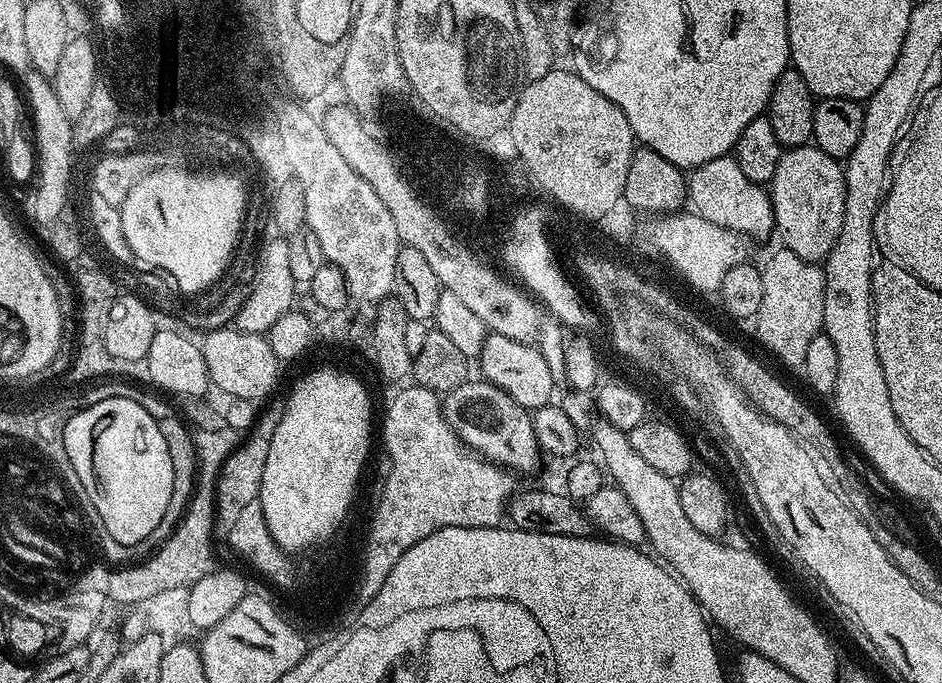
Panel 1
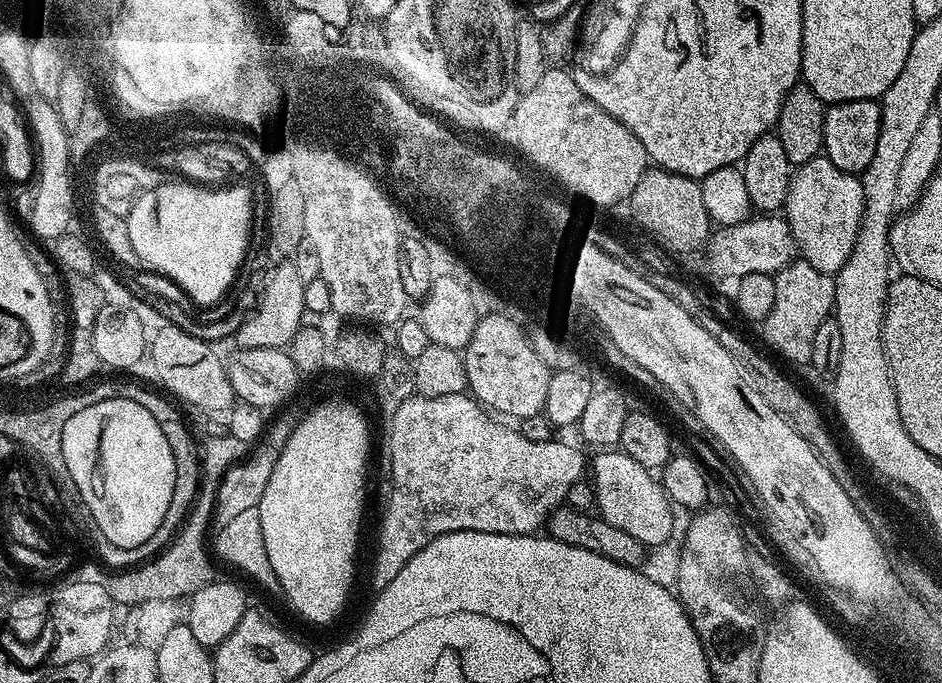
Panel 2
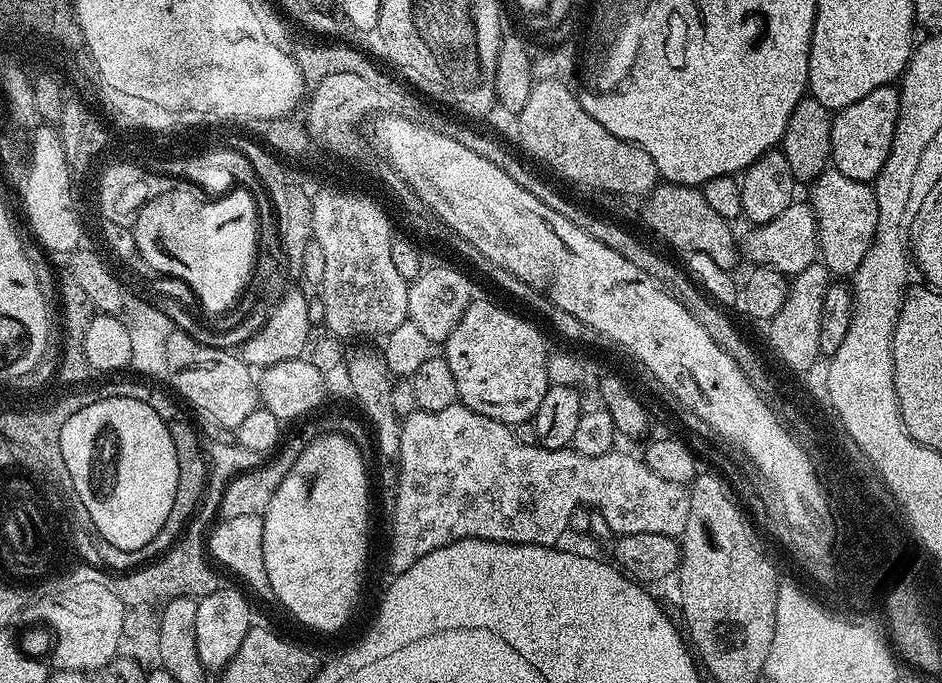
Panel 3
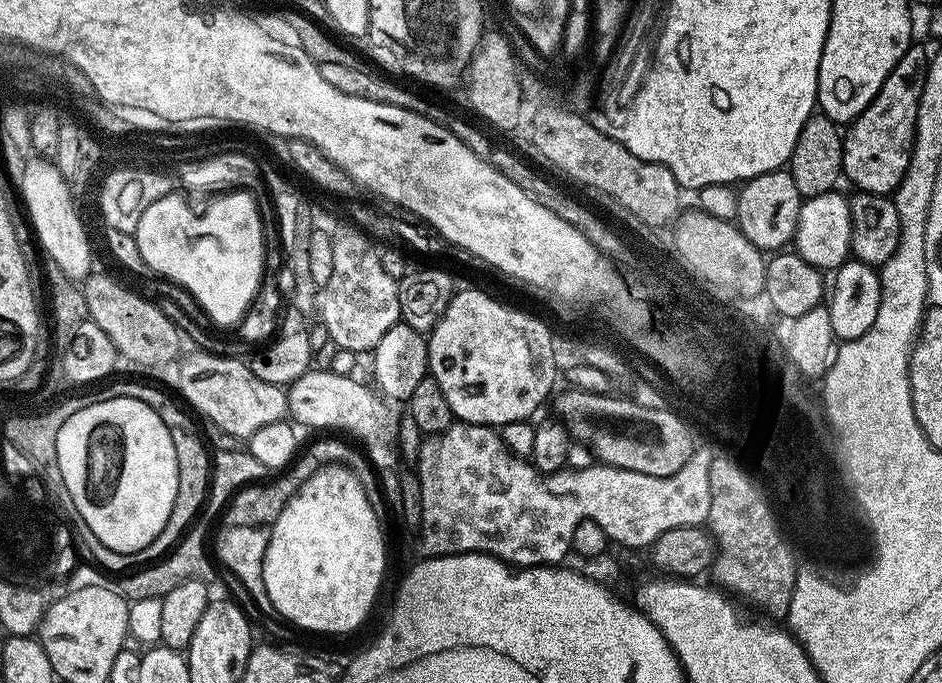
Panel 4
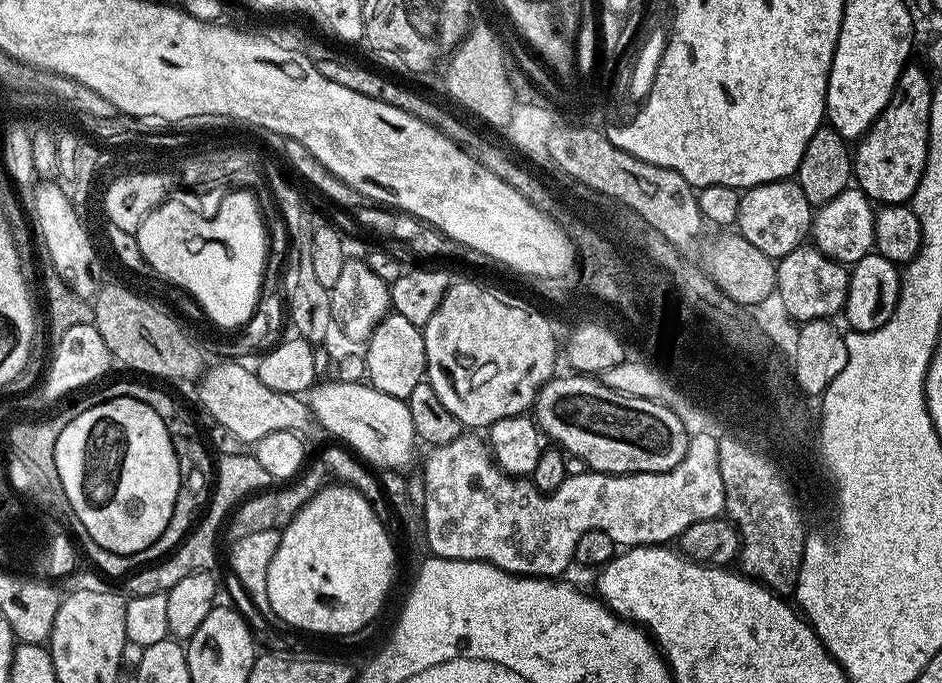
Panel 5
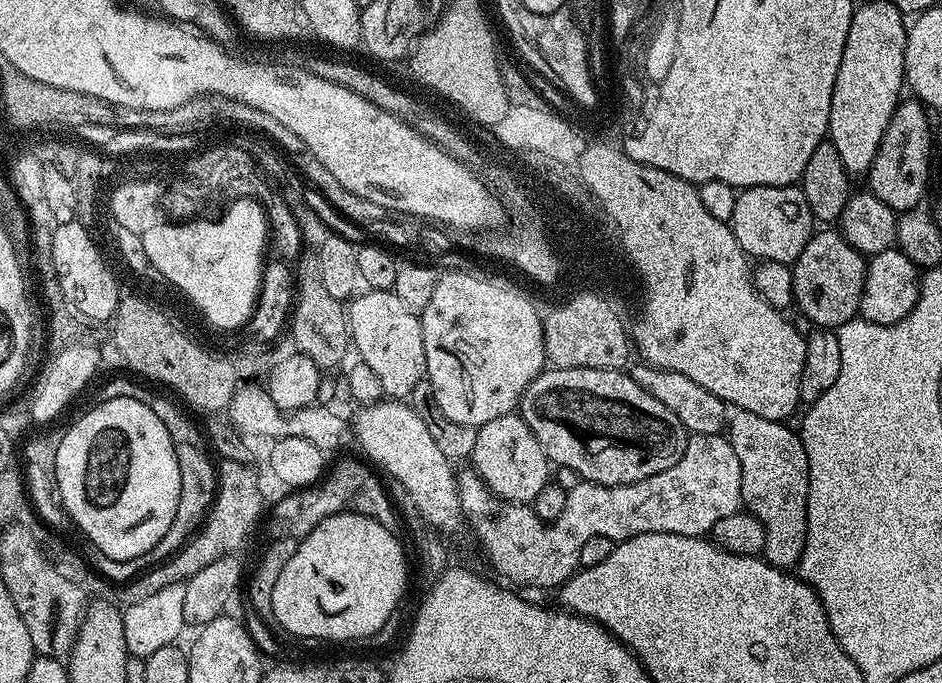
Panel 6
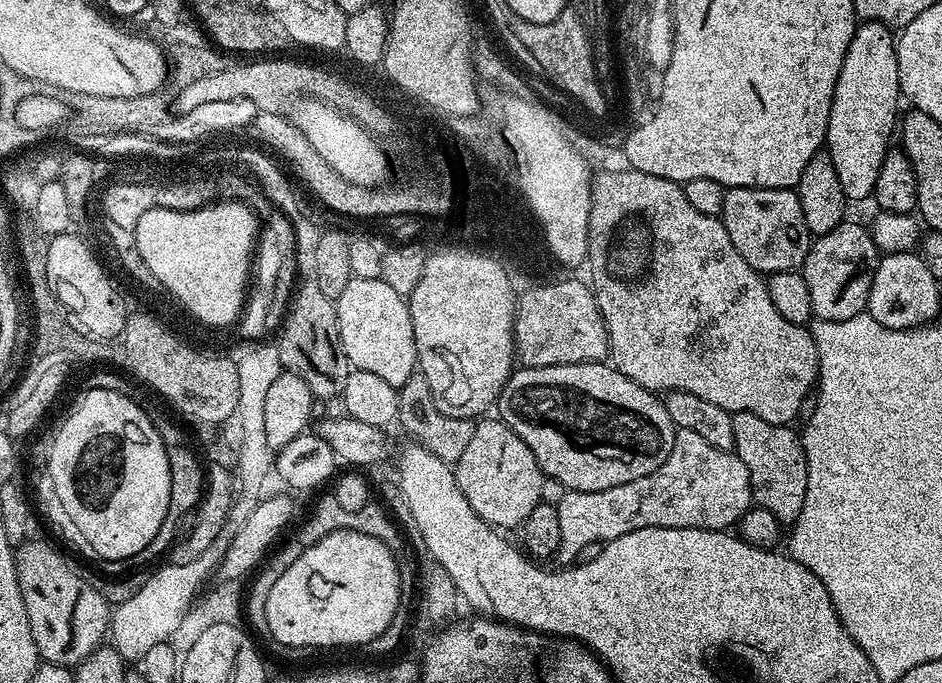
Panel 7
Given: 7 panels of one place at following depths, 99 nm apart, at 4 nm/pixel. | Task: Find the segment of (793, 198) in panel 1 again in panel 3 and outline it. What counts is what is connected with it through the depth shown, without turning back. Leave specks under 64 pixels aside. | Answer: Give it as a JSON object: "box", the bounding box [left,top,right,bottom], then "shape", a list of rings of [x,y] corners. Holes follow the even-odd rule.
{"box":[810,167,879,277],"shape":[[[829,167],[828,171],[812,181],[810,191],[810,203],[816,216],[816,229],[820,239],[819,259],[833,277],[851,277],[875,242],[879,226],[876,189],[871,183],[846,178],[846,174],[842,174],[837,168]]]}

